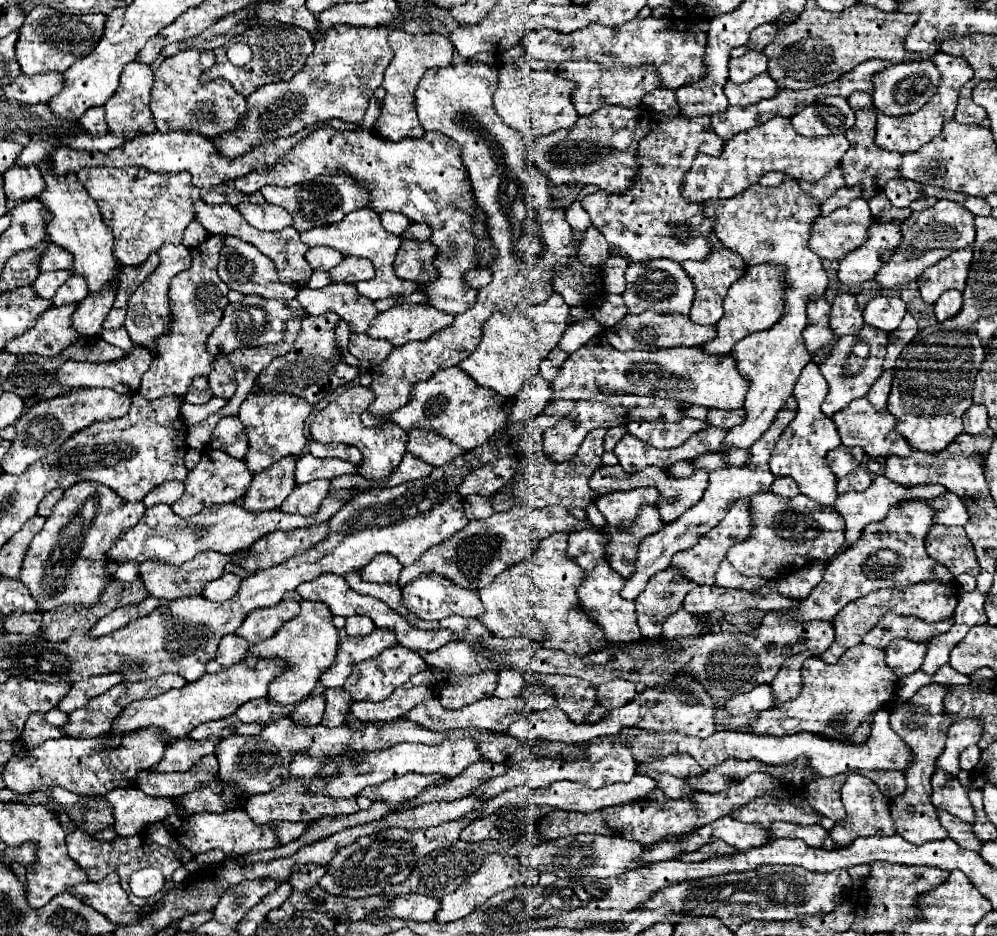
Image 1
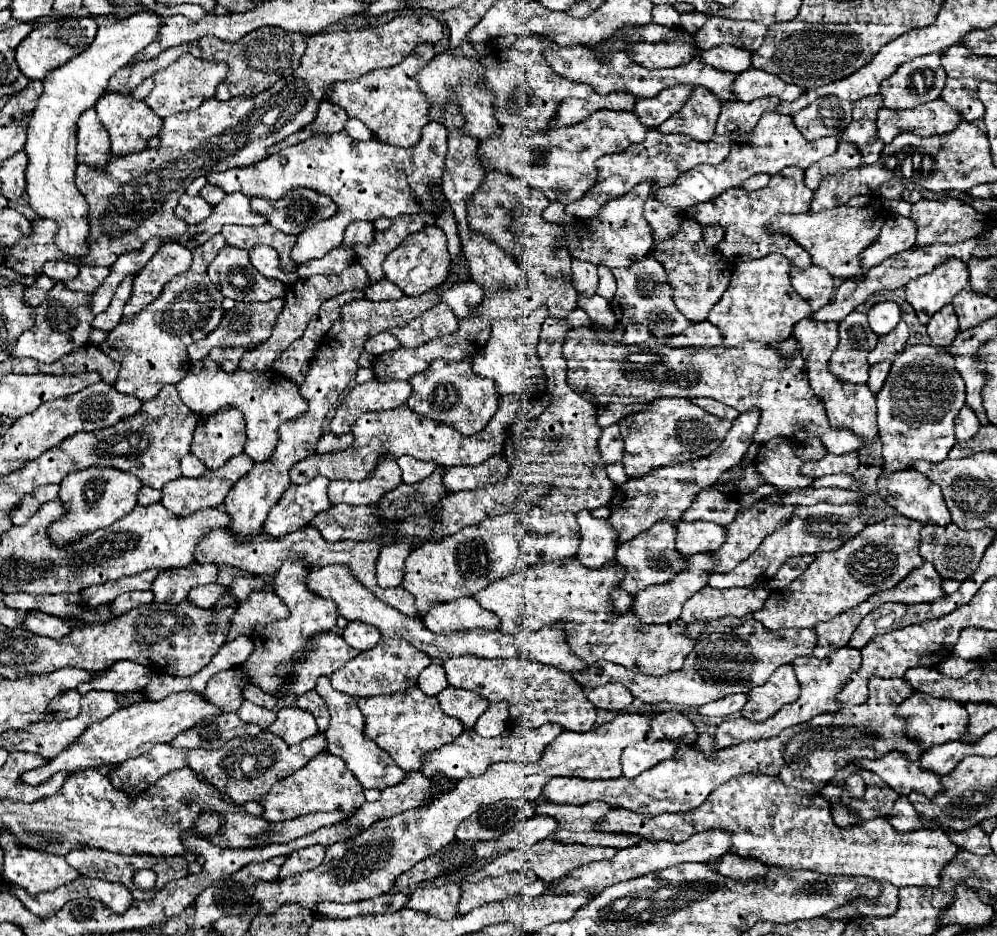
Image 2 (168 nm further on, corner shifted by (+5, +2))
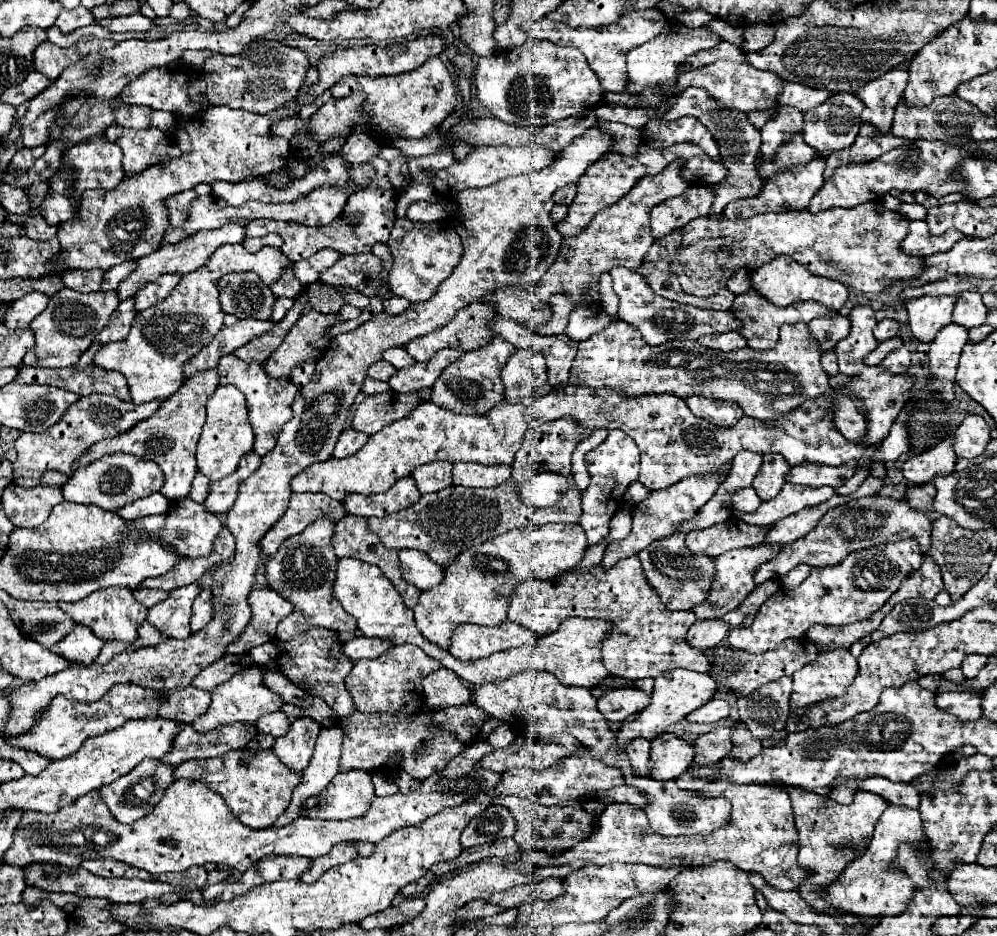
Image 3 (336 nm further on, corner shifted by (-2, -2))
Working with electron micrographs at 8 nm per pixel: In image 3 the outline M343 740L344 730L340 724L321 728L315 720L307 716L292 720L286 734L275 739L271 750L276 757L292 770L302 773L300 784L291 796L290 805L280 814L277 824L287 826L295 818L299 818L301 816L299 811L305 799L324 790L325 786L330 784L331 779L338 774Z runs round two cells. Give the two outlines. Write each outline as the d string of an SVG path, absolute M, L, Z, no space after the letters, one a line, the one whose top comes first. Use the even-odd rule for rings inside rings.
M296 718L291 721L286 734L275 739L271 750L286 766L303 773L309 766L320 732L320 725L312 718Z
M340 724L321 728L309 766L304 769L300 784L291 796L290 805L280 814L277 824L287 826L295 818L299 818L301 816L299 811L305 799L324 790L338 774L343 740L344 730Z

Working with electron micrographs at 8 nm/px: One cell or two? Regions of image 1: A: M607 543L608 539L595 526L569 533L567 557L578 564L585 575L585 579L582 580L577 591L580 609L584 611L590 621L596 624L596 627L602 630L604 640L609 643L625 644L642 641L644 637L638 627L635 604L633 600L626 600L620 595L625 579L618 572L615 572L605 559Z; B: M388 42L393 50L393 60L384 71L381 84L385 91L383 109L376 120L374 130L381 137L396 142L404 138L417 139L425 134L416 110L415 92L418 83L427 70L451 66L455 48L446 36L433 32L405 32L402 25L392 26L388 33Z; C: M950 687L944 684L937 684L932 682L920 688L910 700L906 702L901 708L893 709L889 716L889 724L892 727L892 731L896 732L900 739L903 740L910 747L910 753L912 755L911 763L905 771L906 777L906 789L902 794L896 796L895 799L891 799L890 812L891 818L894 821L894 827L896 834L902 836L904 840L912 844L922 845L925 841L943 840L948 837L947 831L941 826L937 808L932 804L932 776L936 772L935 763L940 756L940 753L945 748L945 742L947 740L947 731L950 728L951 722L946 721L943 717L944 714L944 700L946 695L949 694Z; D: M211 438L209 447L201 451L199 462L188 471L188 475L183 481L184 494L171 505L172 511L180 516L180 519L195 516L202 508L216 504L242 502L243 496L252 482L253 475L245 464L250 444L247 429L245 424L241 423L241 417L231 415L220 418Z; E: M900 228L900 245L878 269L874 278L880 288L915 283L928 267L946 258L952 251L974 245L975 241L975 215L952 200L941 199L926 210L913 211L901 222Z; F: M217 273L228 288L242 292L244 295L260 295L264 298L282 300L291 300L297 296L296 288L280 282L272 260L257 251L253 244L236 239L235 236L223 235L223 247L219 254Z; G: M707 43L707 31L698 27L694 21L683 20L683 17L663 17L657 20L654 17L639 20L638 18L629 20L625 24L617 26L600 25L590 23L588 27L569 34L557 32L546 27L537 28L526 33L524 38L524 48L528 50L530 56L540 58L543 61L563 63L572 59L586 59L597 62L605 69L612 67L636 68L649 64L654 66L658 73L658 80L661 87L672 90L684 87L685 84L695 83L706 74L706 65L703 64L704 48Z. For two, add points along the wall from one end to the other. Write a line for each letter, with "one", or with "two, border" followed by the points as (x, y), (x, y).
A: one
B: one
C: one
D: two, border (209, 447), (220, 449), (229, 455), (244, 459)
E: one
F: one
G: one

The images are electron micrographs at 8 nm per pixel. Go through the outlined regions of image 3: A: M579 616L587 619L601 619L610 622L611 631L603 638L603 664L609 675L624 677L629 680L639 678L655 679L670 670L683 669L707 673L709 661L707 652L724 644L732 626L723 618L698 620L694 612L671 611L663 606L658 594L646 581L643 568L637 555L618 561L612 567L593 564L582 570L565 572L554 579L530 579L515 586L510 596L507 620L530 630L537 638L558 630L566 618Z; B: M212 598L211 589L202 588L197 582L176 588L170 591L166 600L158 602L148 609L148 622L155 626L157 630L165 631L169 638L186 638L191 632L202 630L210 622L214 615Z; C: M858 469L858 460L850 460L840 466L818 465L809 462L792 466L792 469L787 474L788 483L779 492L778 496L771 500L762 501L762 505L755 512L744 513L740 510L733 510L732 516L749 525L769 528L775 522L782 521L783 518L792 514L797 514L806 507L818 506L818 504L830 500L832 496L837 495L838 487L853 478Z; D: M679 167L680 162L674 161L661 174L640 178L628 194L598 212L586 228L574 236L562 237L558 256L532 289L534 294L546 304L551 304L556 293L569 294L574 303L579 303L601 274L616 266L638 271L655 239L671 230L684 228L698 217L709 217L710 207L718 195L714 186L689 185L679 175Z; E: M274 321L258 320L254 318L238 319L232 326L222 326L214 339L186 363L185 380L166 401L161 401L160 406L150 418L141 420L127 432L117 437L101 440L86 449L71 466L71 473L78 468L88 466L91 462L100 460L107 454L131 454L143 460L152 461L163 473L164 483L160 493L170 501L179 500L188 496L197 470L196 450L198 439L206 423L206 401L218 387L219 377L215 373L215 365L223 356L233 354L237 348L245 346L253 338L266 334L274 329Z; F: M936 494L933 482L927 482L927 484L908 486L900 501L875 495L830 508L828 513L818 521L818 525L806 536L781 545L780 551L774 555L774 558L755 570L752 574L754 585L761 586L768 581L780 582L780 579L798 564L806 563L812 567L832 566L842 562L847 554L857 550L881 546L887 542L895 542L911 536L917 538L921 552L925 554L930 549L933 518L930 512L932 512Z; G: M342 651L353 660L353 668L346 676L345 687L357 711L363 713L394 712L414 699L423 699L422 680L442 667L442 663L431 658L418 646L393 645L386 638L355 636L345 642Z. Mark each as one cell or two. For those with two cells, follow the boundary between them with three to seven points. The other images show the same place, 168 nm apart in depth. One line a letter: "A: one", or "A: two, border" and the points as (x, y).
A: two, border (697, 619), (689, 626), (685, 637), (691, 645), (706, 652)
B: two, border (203, 588), (195, 596), (191, 605), (191, 615), (189, 617), (191, 631)
C: two, border (788, 482), (813, 486), (832, 485), (836, 489)
D: two, border (688, 184), (682, 193), (660, 201), (650, 211), (650, 229), (651, 234), (655, 238)
E: two, border (214, 369), (203, 369), (185, 378)
F: two, border (902, 500), (915, 509), (929, 513)
G: two, border (393, 645), (375, 657), (363, 657), (353, 662)

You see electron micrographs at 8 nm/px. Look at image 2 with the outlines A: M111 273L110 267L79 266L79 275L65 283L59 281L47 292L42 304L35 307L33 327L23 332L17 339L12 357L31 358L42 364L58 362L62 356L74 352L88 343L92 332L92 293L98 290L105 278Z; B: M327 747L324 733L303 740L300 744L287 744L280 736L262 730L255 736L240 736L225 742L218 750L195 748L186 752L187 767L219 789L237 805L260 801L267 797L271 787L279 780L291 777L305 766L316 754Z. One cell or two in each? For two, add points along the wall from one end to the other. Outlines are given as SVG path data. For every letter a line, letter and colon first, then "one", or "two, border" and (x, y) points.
A: two, border (65, 283), (71, 290), (91, 293)
B: one

